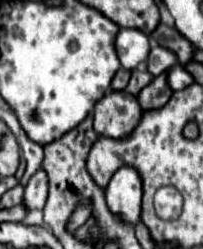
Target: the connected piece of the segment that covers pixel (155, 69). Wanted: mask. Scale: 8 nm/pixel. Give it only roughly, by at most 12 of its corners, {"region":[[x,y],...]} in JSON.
{"region":[[164,47],[148,55],[148,71],[158,77],[176,63],[176,55]]}

